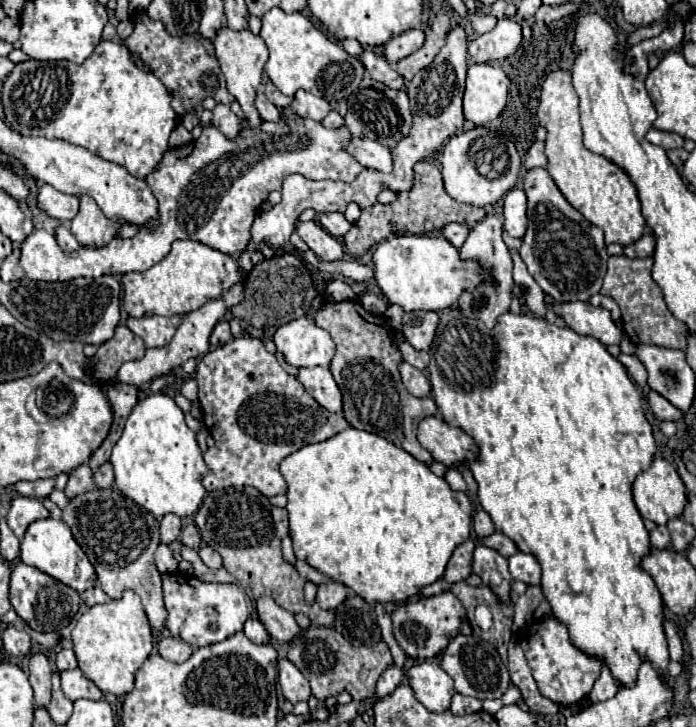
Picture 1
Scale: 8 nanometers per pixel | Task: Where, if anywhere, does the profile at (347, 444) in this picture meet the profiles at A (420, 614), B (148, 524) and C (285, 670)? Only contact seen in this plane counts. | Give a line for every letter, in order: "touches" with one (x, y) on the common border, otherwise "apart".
A: touches (406, 601)
B: apart
C: apart

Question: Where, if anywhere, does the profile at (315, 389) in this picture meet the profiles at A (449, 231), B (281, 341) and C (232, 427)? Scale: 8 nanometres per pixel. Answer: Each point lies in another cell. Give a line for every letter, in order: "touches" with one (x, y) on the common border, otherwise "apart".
A: apart
B: touches (313, 366)
C: touches (315, 399)

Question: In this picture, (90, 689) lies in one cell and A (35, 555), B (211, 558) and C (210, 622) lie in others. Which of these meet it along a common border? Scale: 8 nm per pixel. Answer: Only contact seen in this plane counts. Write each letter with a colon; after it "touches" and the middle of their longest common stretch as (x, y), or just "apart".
A: apart
B: apart
C: apart

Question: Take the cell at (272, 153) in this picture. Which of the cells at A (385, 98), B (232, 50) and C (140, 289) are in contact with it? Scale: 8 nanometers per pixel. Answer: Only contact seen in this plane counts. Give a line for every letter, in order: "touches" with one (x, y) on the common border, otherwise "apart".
A: touches (349, 130)
B: touches (254, 128)
C: touches (169, 251)

